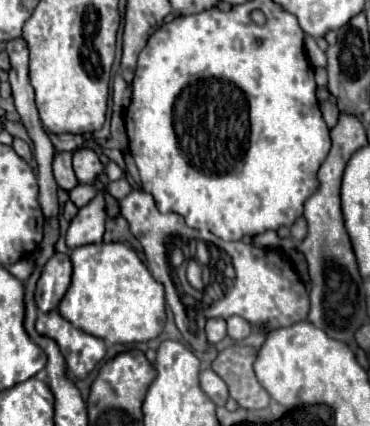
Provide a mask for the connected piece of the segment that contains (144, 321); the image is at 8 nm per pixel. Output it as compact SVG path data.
M100 242L100 244L88 244L78 246L70 254L74 272L72 272L72 284L62 298L58 310L60 314L72 322L76 328L98 336L102 340L114 342L114 344L130 344L130 342L148 342L156 338L166 322L166 302L164 302L164 286L152 278L144 262L138 258L138 254L120 242Z

